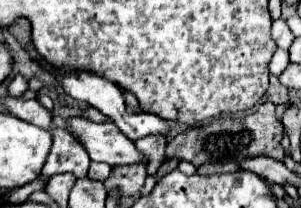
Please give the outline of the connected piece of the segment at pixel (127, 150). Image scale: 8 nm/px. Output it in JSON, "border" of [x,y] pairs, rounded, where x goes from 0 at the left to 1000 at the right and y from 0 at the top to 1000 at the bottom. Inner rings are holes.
{"border":[[[233,567],[226,606],[279,692],[286,731],[299,731],[299,769],[312,779],[352,779],[365,798],[492,779],[492,760],[452,721],[445,683],[425,673],[379,587],[319,596],[292,567]]]}

